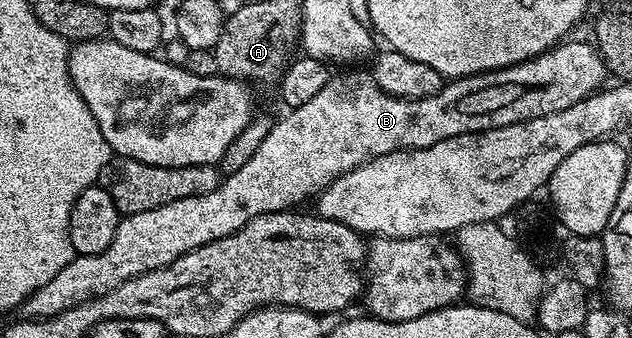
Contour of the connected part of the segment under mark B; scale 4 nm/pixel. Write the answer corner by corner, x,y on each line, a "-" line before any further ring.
563,40
554,48
522,61
519,65
489,69
487,73
447,80
442,89
436,91
436,95
420,99
388,95
369,72
335,72
329,83
309,103
283,112
283,117
275,120
268,137
260,143
252,159
235,174
223,176
216,191
208,191
208,195
176,199
176,203
164,203
164,207
152,207
152,211
125,214
118,222
112,243
108,243
104,251
92,255
75,255
68,267
64,267
64,271
56,275
56,279
44,283
44,287
40,287
20,306
21,316
26,319
55,317
72,307
108,295
108,291
120,287
120,283
128,283
128,279
139,277
148,271
156,271
196,247
204,247
216,239
224,239
224,235
240,231
244,223
260,215
284,213
301,206
298,204
305,197
313,198
329,187
336,178
343,177
358,165
380,155
388,155
397,149
432,147
432,143
440,143
440,139
452,139
465,133
483,133
528,119
540,119
540,115
552,115
556,111
564,111
564,107
572,107
572,103
580,103
580,99
603,88
602,80
608,77
608,70
597,48
589,40
570,40

